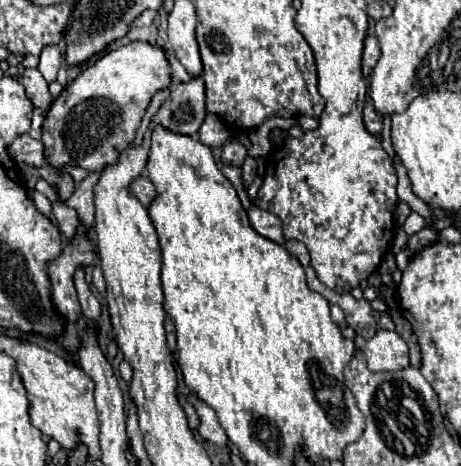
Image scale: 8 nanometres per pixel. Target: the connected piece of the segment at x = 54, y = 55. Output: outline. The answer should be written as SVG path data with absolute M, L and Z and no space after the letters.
M58 46L44 48L42 54L40 54L38 70L40 70L40 74L44 76L46 82L54 82L56 80L56 74L58 74L60 66L62 66L62 52L60 52L60 48Z

